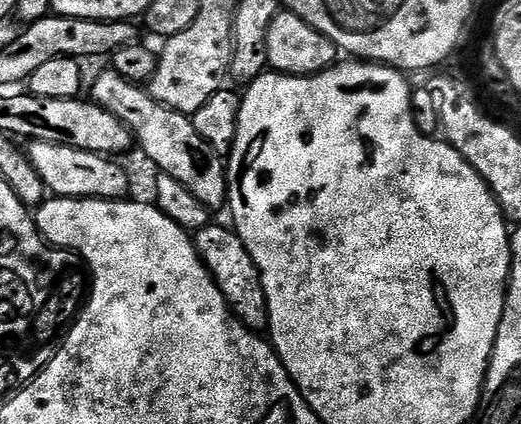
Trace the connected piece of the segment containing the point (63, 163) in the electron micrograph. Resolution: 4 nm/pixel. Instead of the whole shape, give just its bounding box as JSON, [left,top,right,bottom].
[25,141,128,201]

